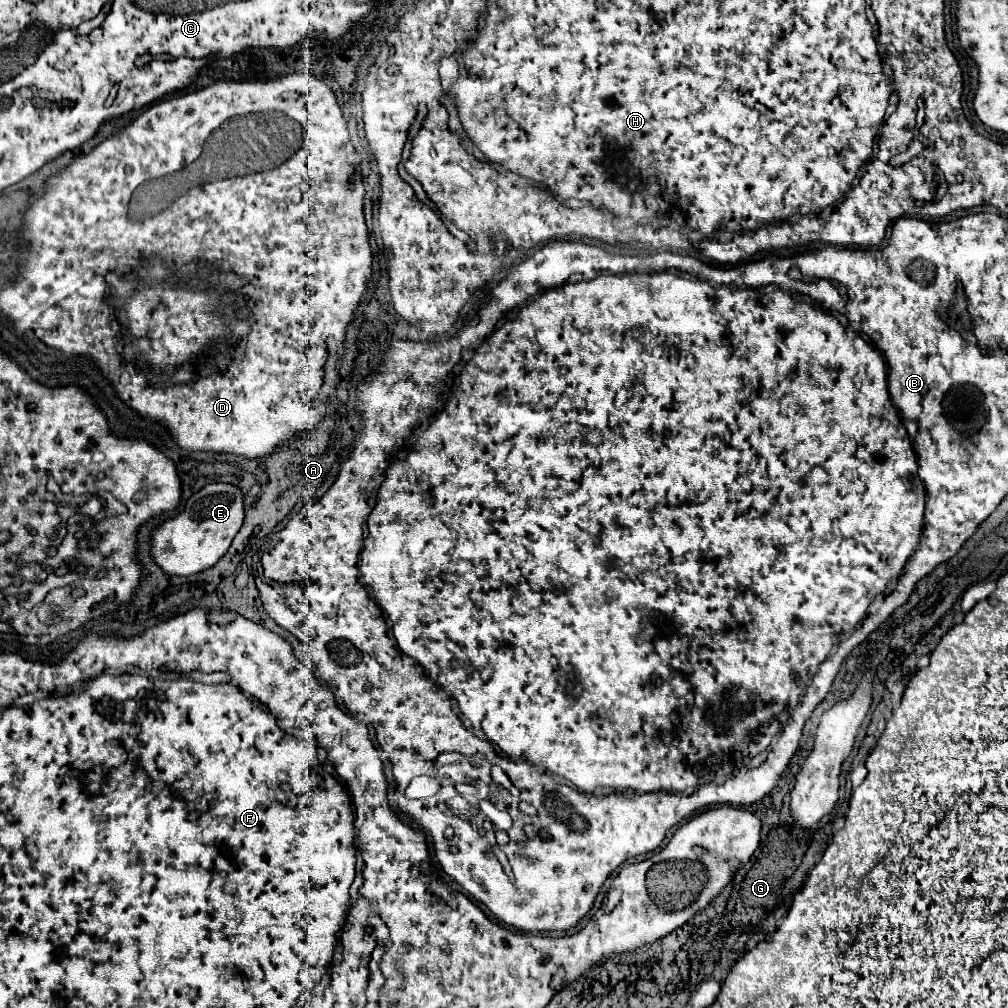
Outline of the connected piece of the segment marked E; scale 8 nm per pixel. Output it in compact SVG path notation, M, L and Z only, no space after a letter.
M211 482L195 492L183 512L165 520L153 532L153 558L167 572L175 576L191 576L211 568L231 546L231 540L239 532L245 520L245 500L241 488L225 482Z

